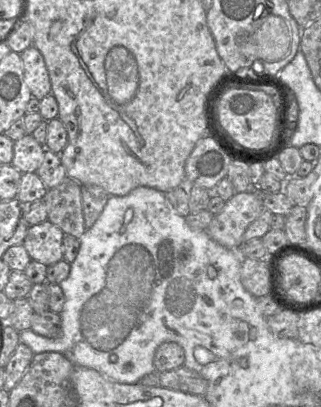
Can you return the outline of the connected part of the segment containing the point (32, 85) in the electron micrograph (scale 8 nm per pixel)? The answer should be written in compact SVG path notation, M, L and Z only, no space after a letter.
M33 45L21 53L23 73L32 97L41 100L51 94L51 81L44 58Z

